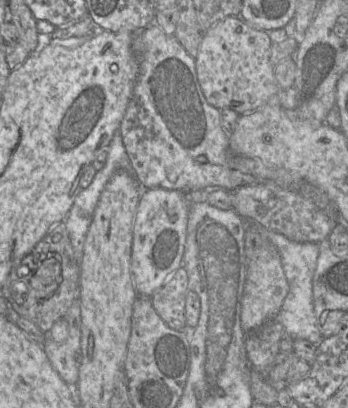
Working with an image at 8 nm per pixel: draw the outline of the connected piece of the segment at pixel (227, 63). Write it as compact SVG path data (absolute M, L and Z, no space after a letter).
M229 16L214 24L203 35L195 58L197 79L206 101L221 110L231 109L239 115L253 112L274 95L285 111L294 112L299 103L296 88L280 89L270 59L268 32L254 27L240 16Z

